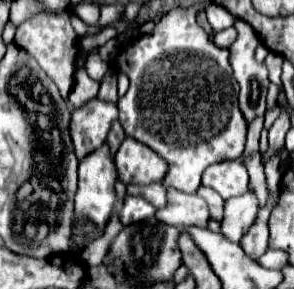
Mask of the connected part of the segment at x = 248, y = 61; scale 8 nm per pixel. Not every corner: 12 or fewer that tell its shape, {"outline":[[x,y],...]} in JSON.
{"outline":[[236,20],[230,66],[250,124],[266,112],[268,72],[254,60],[254,28]]}

